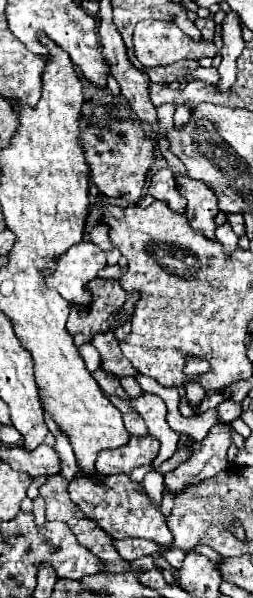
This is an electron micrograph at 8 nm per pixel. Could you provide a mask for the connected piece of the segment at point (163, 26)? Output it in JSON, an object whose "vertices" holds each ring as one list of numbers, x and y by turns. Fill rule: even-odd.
{"vertices":[[143,20,135,26,133,44,137,58,147,68,157,68,161,64,173,64,179,60,201,60,205,56,215,56,217,48,213,42,195,42,179,30,173,22]]}

